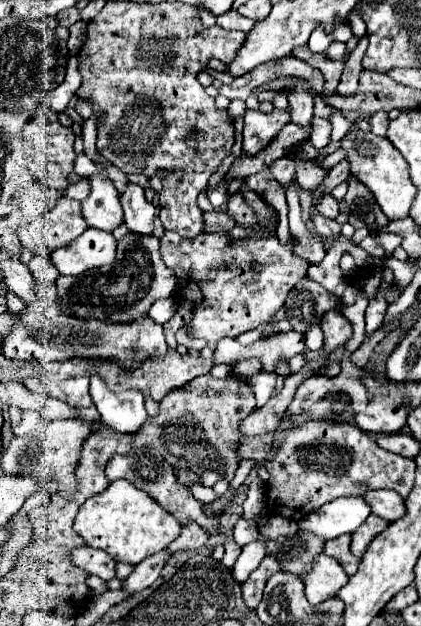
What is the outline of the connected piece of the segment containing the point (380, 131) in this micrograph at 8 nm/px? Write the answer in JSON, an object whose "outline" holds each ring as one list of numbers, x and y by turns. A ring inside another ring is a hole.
{"outline":[[378,111,374,115,370,115,368,119,370,123,370,129,374,135,380,135,380,137,386,137,386,123,388,123,388,115,384,111]]}

